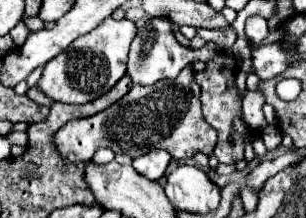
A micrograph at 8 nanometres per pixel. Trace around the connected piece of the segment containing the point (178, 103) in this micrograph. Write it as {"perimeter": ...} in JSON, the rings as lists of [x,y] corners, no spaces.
{"perimeter":[[[192,64],[176,78],[162,80],[152,86],[134,86],[120,102],[90,118],[70,120],[56,134],[58,154],[68,162],[90,162],[98,148],[110,148],[116,154],[138,158],[152,148],[164,148],[174,160],[188,160],[194,152],[212,154],[216,146],[216,130],[210,128],[200,108],[200,86],[194,78]]]}

